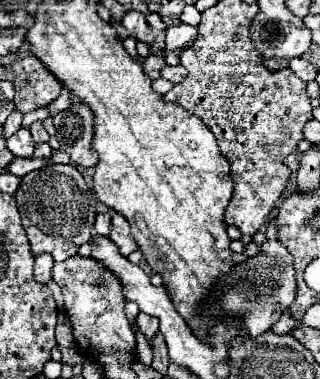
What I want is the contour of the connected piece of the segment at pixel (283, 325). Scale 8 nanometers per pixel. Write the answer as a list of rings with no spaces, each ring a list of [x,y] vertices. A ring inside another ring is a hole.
[[[283,312],[281,314],[281,318],[275,322],[275,326],[271,328],[275,334],[289,334],[291,330],[295,330],[299,326],[299,322],[297,320],[293,320],[291,316],[289,316],[289,312]]]

